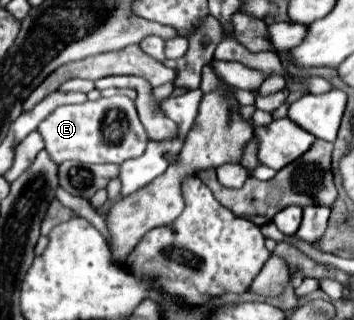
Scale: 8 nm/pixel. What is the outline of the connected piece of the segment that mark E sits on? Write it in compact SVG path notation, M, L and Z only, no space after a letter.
M127 95L99 97L97 101L85 101L81 105L63 105L55 109L41 125L39 133L45 139L45 149L51 159L63 163L67 159L79 163L123 163L139 157L145 151L147 135L139 121L135 103Z

